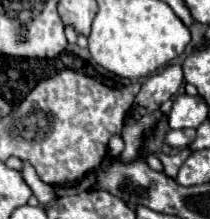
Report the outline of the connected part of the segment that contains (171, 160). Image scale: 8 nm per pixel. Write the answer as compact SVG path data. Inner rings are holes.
M188 147L182 149L177 155L171 156L166 155L162 153L154 153L156 157L160 159L160 161L163 164L164 167L164 173L172 178L175 179L175 177L178 174L178 170L180 169L180 166L184 163L184 161L192 154L192 150L186 150L189 149Z

